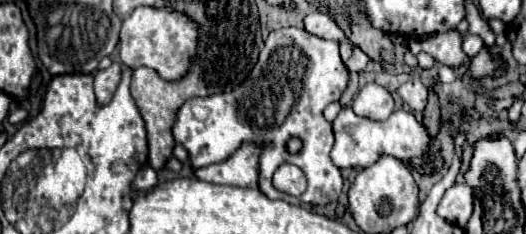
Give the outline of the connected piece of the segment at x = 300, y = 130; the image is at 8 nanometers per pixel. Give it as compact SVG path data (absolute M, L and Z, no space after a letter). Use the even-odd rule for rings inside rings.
M285 27L269 33L257 65L249 73L247 81L237 89L231 93L185 101L177 113L173 135L175 141L189 151L189 159L195 169L225 161L243 141L267 143L261 153L259 189L269 199L283 199L293 205L327 205L337 201L343 187L343 177L339 167L331 163L329 153L335 137L331 123L323 117L323 109L329 103L339 101L347 81L349 73L339 55L339 41L319 39L299 27ZM197 113L207 115L205 119L199 119ZM289 137L301 139L303 147L299 153L287 151ZM281 163L293 163L307 175L307 191L299 197L299 201L297 197L281 195L281 191L271 185L271 175Z

